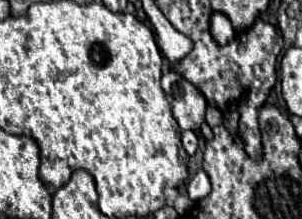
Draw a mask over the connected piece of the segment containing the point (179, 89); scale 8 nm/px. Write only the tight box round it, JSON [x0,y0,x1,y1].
[162,70,208,132]

